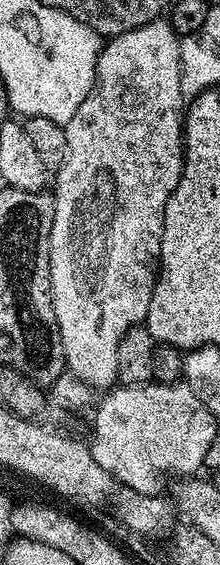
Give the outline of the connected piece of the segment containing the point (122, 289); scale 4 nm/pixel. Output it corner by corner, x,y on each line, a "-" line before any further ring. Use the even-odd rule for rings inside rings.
159,18
148,22
144,26
140,26
136,30
128,30
119,36
109,37
103,43
102,53
98,55
98,79
94,89
88,94
88,98
84,98
84,102
80,102
80,106
76,110
76,114
72,114
72,118
64,125
66,137
68,138
68,154
66,161
62,167
57,169
56,176
58,181
55,182
54,188
52,184
52,195
54,198
54,221
52,222
52,234
50,235
50,281
52,282
52,298
54,299
54,309
56,310
56,322
60,330
60,338
62,339
62,353
66,359
66,368
69,375
74,376
77,380
82,381
87,388
91,390
109,390
115,387
118,380
117,370
117,350
121,344
121,340
125,338
131,328
137,328
143,323
148,314
148,302
152,302
152,294
154,293
154,284
158,280
158,270
162,259
162,231
164,230
164,206
168,206
168,198
172,194
172,190
176,190
176,186
180,182
180,174
182,173
182,165
184,163
184,93
182,90
182,45
180,37
174,32
169,19

